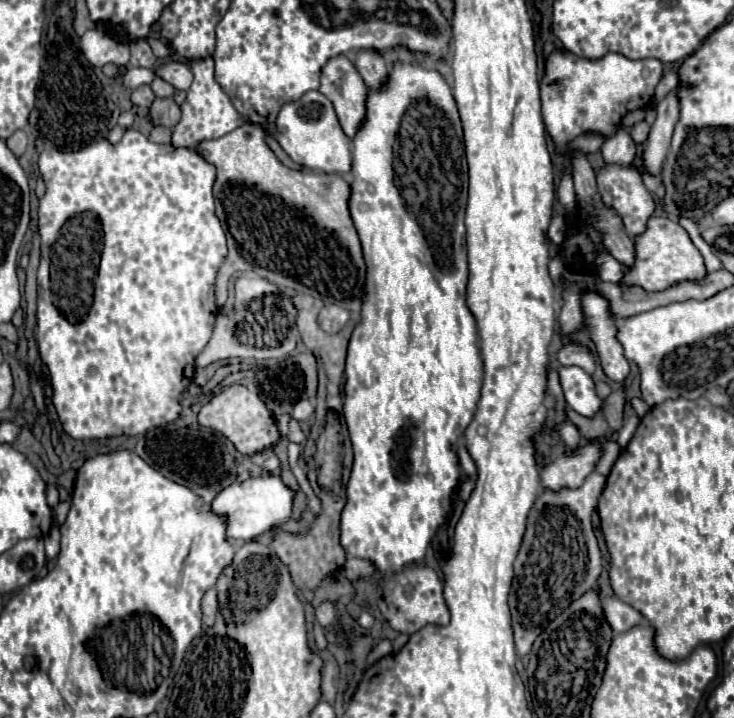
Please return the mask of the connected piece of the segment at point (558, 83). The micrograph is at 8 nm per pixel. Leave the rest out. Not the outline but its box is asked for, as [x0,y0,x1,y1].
[539,51,663,145]

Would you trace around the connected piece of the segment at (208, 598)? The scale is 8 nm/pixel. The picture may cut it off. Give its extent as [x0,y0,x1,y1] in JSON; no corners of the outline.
[201,589,219,627]

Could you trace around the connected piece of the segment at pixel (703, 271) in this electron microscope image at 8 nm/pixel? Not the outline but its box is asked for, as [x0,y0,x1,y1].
[625,217,707,291]

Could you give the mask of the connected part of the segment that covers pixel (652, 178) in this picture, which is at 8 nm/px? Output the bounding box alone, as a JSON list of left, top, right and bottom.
[643,173,665,198]

